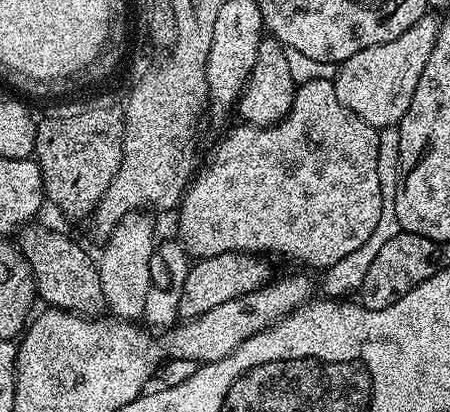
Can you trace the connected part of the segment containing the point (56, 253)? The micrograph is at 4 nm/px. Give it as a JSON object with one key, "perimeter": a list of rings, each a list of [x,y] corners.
{"perimeter":[[[29,224],[18,231],[18,249],[30,264],[36,281],[39,301],[58,310],[71,310],[77,314],[92,316],[96,309],[104,306],[102,284],[97,263],[75,242],[67,238],[60,230],[51,230],[48,226]]]}

